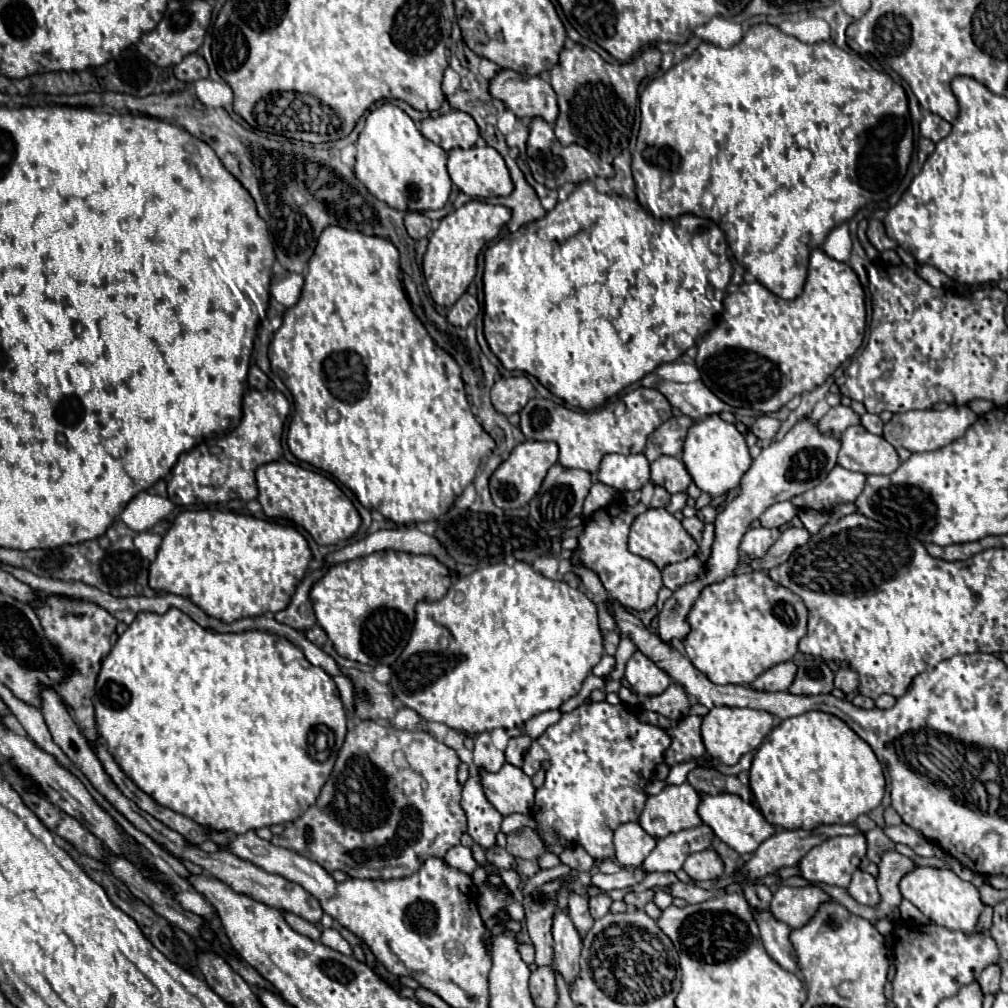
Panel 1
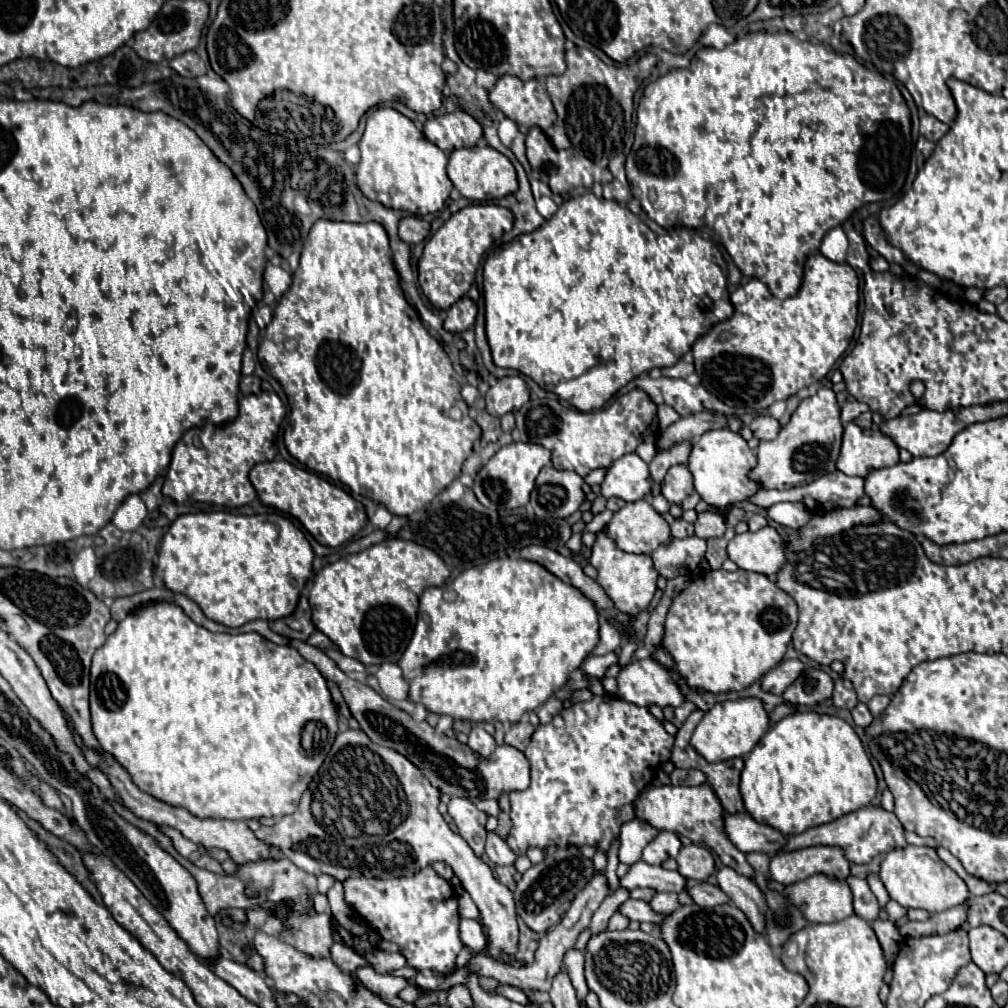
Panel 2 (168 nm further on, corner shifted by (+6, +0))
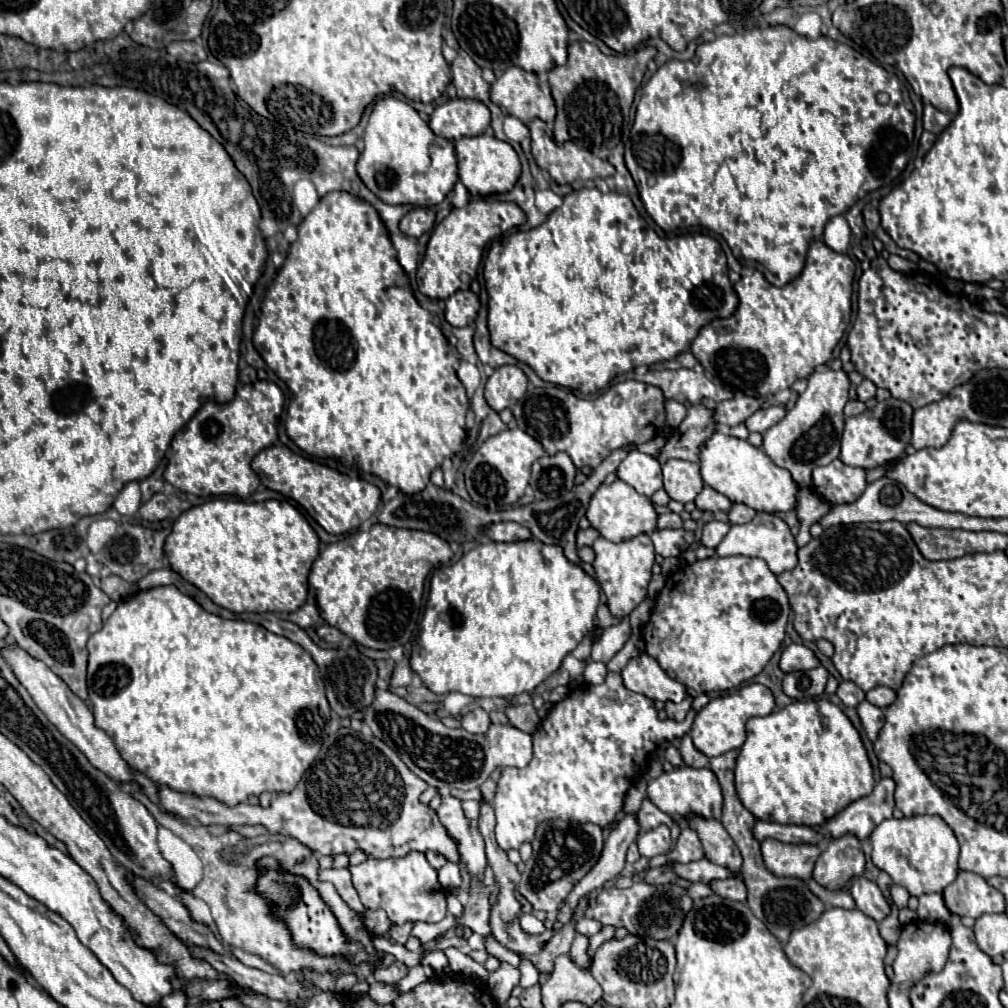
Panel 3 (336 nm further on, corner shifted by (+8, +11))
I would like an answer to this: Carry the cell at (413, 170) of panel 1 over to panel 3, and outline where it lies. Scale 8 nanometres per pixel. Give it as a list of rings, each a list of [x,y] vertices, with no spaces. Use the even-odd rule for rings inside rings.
[[[382,97],[376,101],[362,139],[364,151],[360,153],[356,171],[362,183],[390,205],[436,205],[458,181],[454,145],[434,135],[428,123],[400,99]]]

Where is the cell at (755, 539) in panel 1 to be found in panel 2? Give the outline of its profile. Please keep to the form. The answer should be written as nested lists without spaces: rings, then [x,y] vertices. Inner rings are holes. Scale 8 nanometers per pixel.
[[[764,526],[758,532],[736,534],[728,542],[726,552],[738,568],[766,574],[772,580],[786,564],[784,538],[772,526]]]

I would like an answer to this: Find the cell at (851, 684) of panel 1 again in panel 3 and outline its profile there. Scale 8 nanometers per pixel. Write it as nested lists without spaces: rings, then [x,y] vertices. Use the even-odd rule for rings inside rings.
[[[842,681],[842,683],[838,685],[836,695],[838,695],[840,701],[842,701],[844,705],[848,705],[848,707],[856,707],[860,701],[864,701],[864,691],[862,691],[856,683],[852,683],[852,681]]]

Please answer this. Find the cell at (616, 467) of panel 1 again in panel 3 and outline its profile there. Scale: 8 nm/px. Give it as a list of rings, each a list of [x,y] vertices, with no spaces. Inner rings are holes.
[[[630,451],[618,465],[616,475],[620,481],[628,483],[646,497],[652,497],[652,493],[662,487],[662,471],[658,461],[642,451]]]

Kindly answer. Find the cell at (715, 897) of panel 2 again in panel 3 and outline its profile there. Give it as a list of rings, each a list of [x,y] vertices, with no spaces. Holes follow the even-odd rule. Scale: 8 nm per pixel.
[[[730,877],[730,879],[716,879],[708,883],[710,889],[726,899],[734,901],[746,901],[746,885],[742,885],[740,877]]]

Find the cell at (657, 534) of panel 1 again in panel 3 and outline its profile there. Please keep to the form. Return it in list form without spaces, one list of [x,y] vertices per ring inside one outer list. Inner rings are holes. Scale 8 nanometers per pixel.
[[[614,481],[612,485],[598,487],[594,497],[590,499],[586,517],[592,523],[592,527],[600,531],[602,537],[606,537],[608,541],[620,543],[624,539],[632,539],[632,537],[638,537],[642,533],[650,535],[656,529],[658,513],[654,511],[654,505],[646,495],[640,495],[634,487],[626,485],[624,481]]]

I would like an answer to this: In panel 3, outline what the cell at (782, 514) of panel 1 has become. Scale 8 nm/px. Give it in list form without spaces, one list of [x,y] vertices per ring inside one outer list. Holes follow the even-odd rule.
[[[734,503],[730,507],[730,523],[750,523],[756,517],[756,511],[744,503]]]

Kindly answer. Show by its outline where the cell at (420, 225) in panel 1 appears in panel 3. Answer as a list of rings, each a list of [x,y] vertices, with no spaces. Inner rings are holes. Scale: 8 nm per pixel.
[[[416,207],[412,211],[408,211],[402,221],[400,221],[400,231],[408,237],[420,237],[422,233],[430,231],[434,225],[436,213],[430,207]]]

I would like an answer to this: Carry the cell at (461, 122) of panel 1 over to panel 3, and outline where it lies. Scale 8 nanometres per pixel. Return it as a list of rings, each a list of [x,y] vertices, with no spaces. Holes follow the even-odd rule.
[[[450,99],[434,109],[428,125],[438,137],[458,141],[460,137],[484,133],[490,125],[490,111],[474,99]]]

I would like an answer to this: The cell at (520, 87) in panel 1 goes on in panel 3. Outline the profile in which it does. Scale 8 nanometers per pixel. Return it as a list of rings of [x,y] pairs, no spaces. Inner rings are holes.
[[[508,67],[490,87],[490,99],[504,109],[508,115],[514,115],[520,119],[524,125],[528,125],[532,119],[542,119],[546,123],[552,123],[556,117],[556,107],[554,99],[550,95],[550,87],[546,77],[538,77],[536,73],[522,71],[518,67]]]

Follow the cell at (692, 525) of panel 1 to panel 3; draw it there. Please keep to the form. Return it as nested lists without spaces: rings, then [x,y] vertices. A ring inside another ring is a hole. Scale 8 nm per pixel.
[[[672,511],[658,517],[658,529],[680,529],[680,527],[682,527],[682,519]]]

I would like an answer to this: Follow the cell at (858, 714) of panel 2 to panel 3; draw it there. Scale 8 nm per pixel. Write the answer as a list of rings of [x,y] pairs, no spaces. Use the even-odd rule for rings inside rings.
[[[862,701],[856,709],[858,709],[858,717],[860,717],[860,721],[862,721],[864,729],[866,729],[868,739],[874,741],[880,727],[884,725],[884,711],[880,707],[868,703],[868,701]]]

